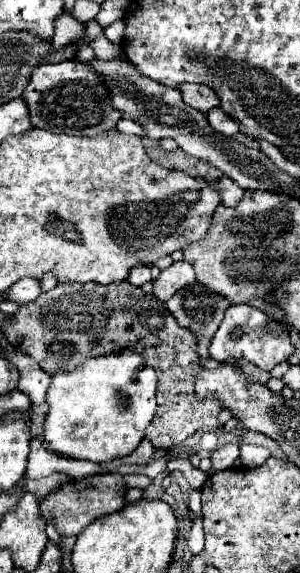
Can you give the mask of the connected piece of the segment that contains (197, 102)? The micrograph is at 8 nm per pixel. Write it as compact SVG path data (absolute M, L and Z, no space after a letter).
M181 84L179 90L183 94L183 100L191 108L195 108L199 112L209 112L211 108L219 106L219 98L209 86L203 86L203 84Z

